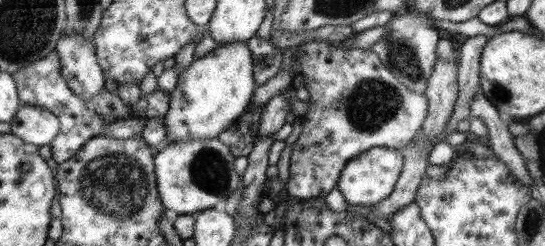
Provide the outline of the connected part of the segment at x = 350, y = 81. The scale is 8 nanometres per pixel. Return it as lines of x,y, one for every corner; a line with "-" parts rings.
308,40
303,44
299,44
301,49
297,51
297,54
293,58
298,64
297,70
299,74
307,77
307,84
305,88
309,92
309,100
306,102
308,105
308,111
303,118
301,118
297,133
293,138
293,150
290,157
290,178
286,183
286,188
288,190
288,196
293,198
309,199
309,198
324,198
327,194
331,193
333,189
340,182
341,173
344,172
345,165
348,164
352,158
359,157
361,153
367,152
369,149
373,148
389,148
395,150
403,150
404,146
411,145
415,142
417,136
419,135
422,126
424,126
424,121
428,115
428,105
427,98
425,94
417,94
409,90
409,87
406,87
404,83
397,78
396,74
388,69
383,62
380,62
380,58
371,50
363,50
362,48
342,48
342,46
335,45
327,40

